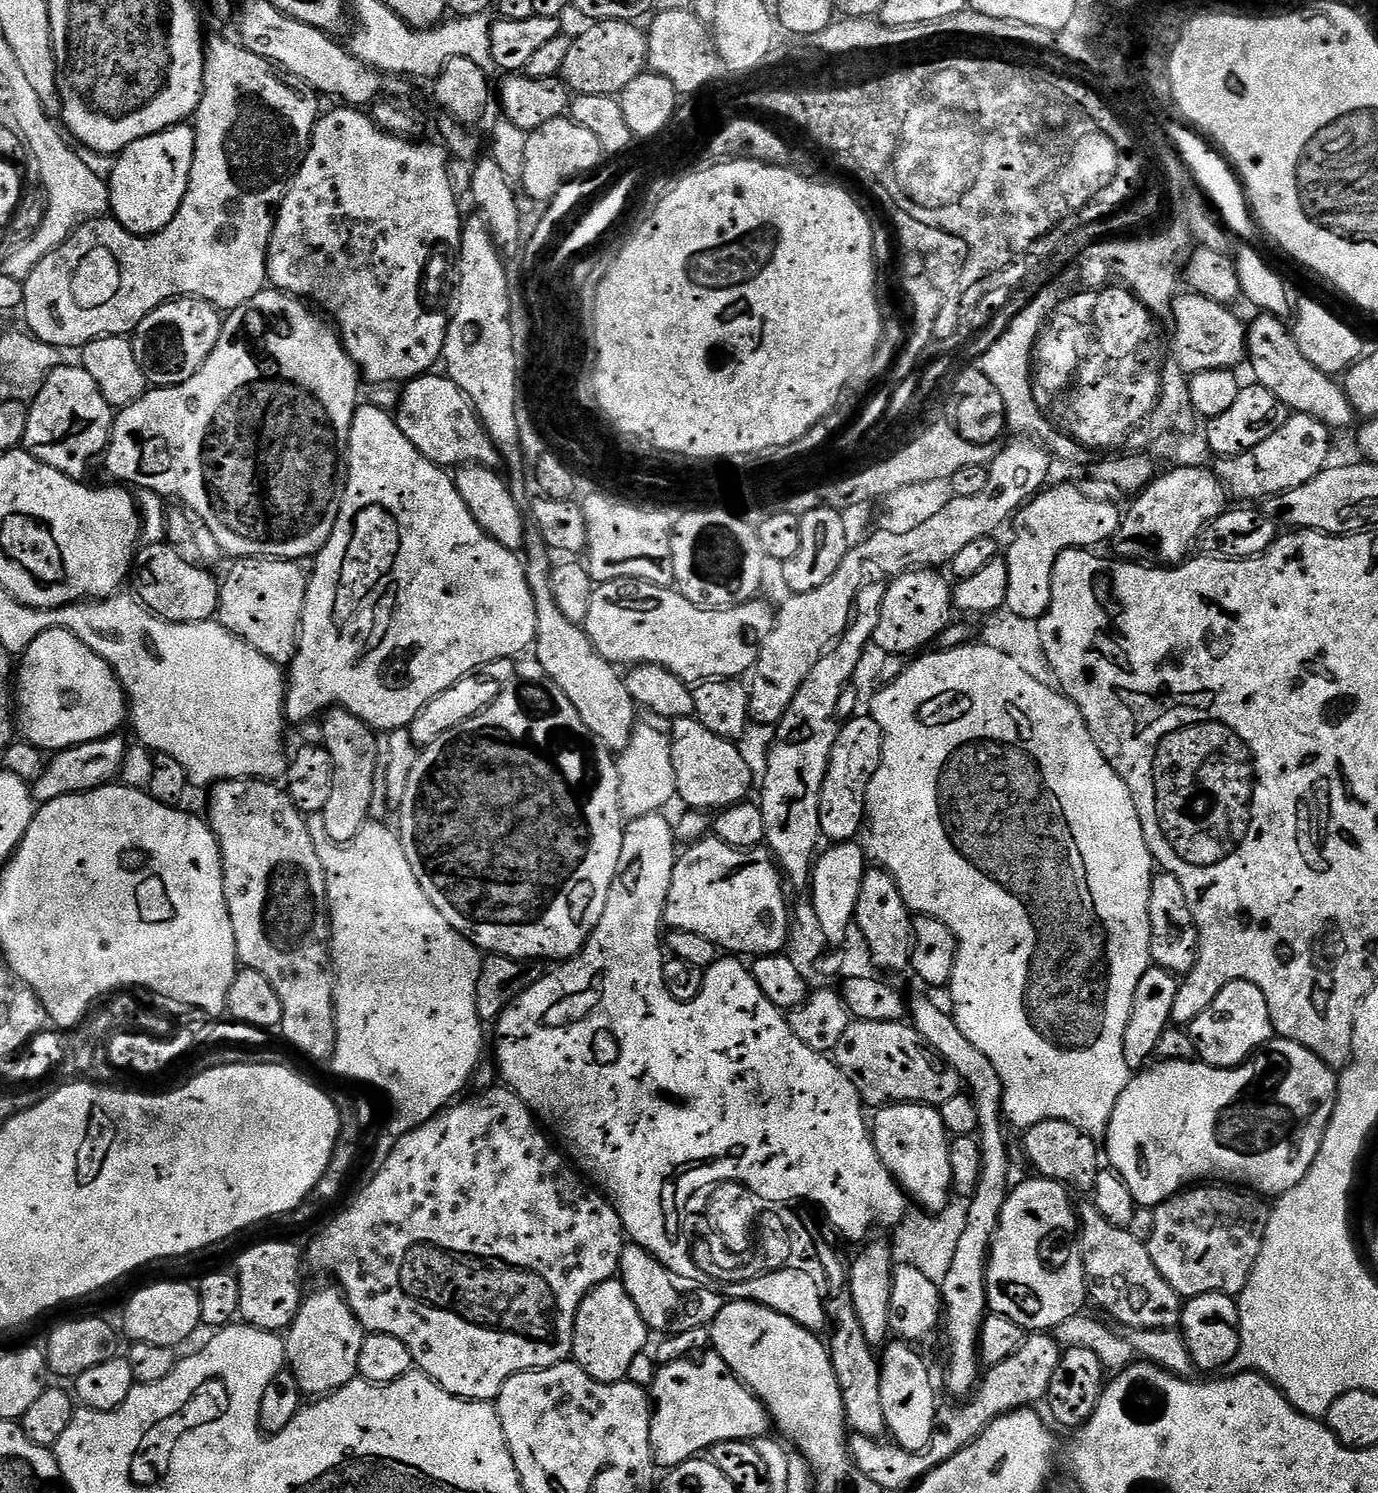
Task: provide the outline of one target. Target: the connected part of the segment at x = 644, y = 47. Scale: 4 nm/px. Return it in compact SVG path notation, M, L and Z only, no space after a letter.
M597 20L573 39L570 55L559 74L568 85L569 93L577 96L606 94L619 97L621 92L648 68L648 34L639 23L631 20Z

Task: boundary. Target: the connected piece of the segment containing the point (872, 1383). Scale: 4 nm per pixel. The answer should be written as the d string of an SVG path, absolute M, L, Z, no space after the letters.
M845 1311L844 1321L836 1328L830 1340L832 1365L842 1390L842 1406L847 1427L858 1436L883 1437L888 1431L886 1414L882 1412L882 1382L880 1381L880 1361L877 1353L866 1340L862 1322L856 1313Z

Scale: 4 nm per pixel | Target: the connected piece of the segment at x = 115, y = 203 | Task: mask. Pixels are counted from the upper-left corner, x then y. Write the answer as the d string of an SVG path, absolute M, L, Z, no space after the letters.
M187 123L175 124L165 132L138 138L115 157L116 165L106 176L111 215L135 236L161 232L180 212L188 189L190 166L196 149L195 131Z

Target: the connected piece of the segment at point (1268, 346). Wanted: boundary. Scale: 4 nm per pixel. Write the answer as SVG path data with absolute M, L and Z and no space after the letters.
M1260 314L1257 317L1246 328L1246 360L1249 365L1252 363L1255 383L1266 386L1266 390L1293 413L1314 418L1330 430L1348 428L1358 420L1358 413L1352 409L1343 387L1328 373L1318 370L1318 366L1298 350L1298 342L1289 325L1287 328L1278 316Z

